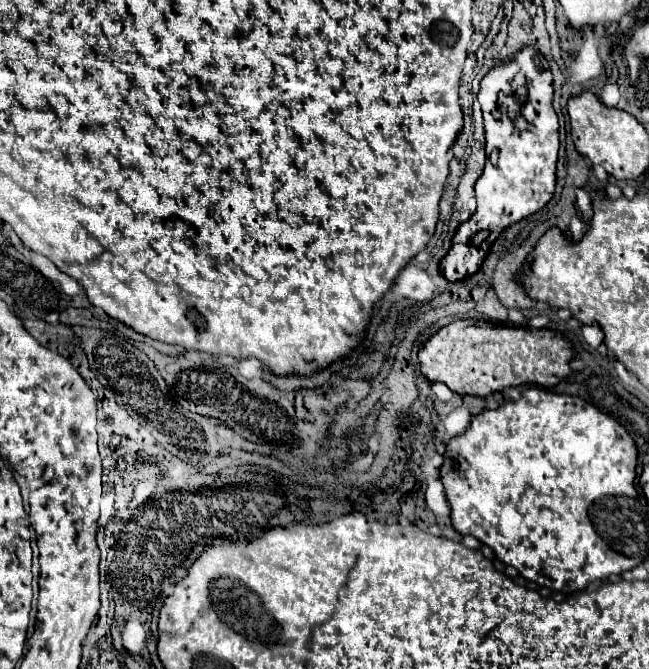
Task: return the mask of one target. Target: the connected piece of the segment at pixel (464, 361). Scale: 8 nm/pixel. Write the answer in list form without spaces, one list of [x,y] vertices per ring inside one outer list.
[[[459,319],[437,331],[419,351],[421,361],[421,373],[429,381],[441,381],[451,391],[459,395],[477,395],[487,397],[495,391],[503,391],[507,387],[517,385],[537,385],[537,387],[555,387],[561,379],[571,375],[571,359],[575,357],[571,341],[567,341],[563,335],[551,331],[551,329],[529,329],[529,327],[517,327],[517,325],[495,325],[491,321],[481,319]]]

